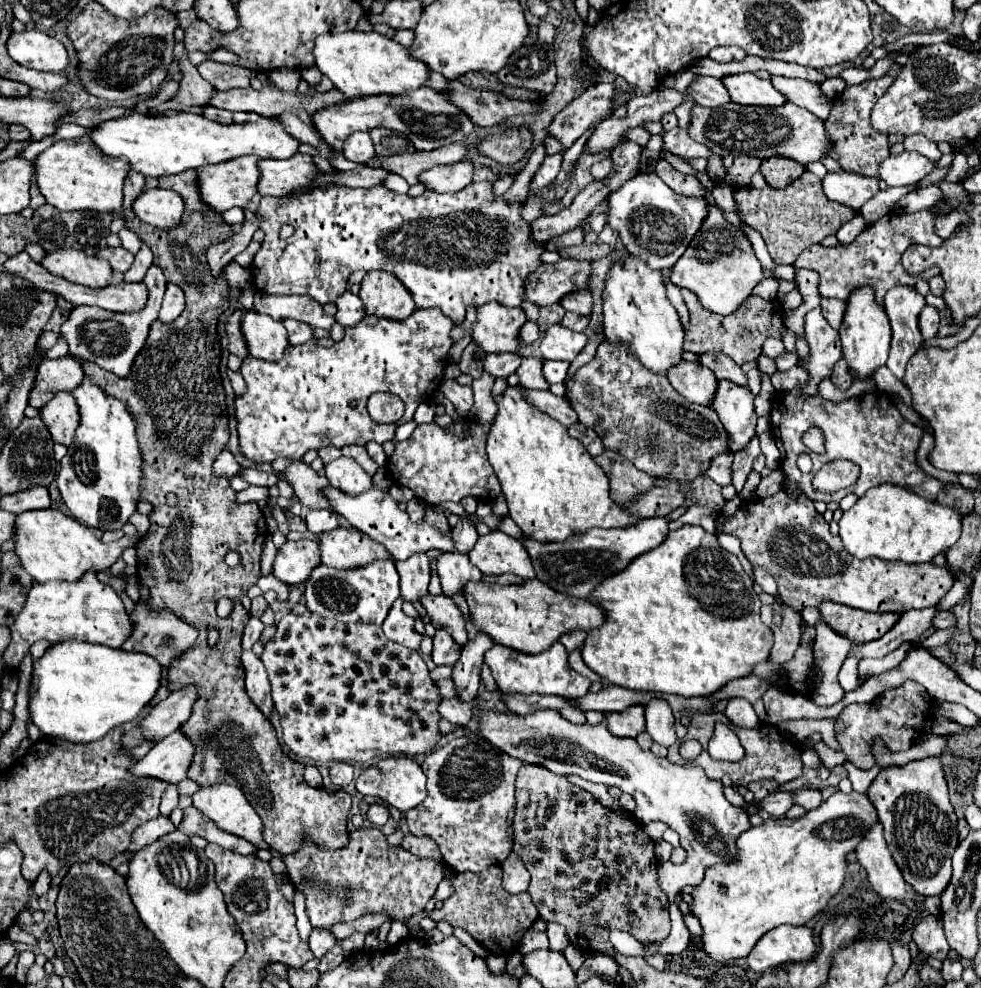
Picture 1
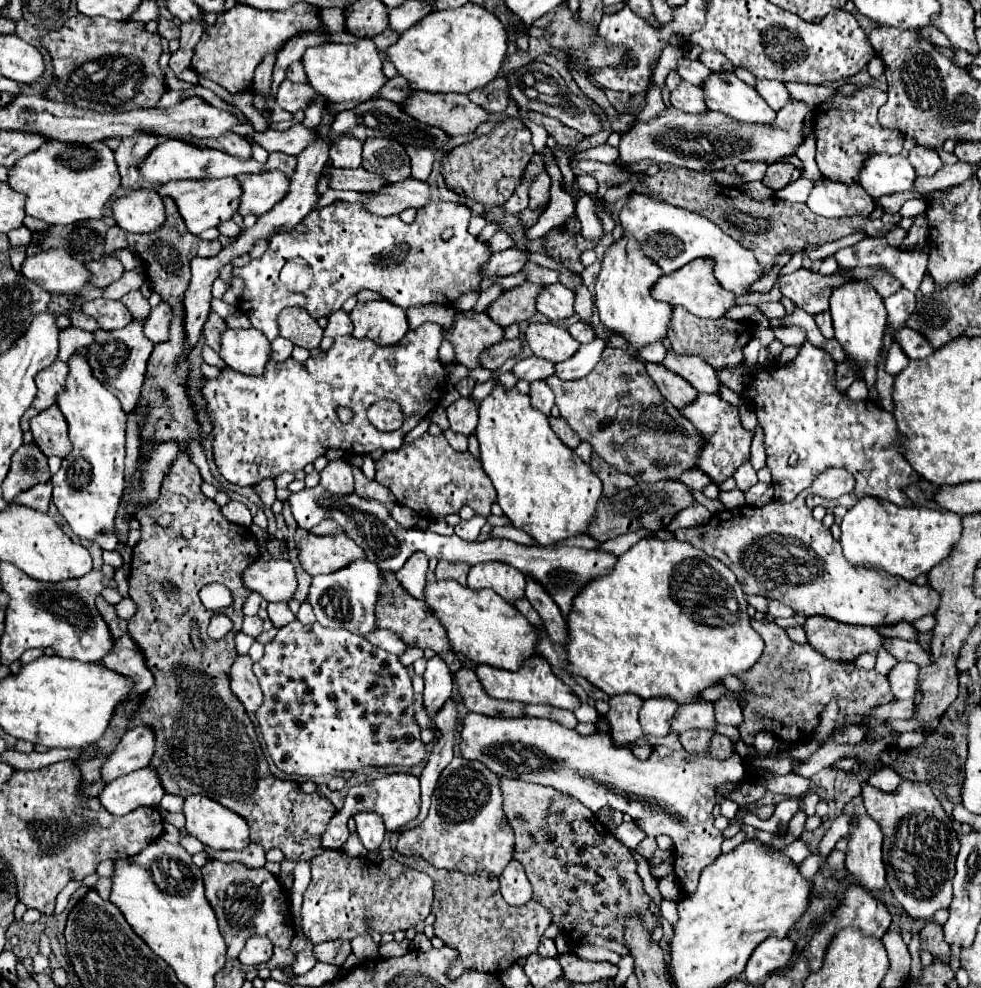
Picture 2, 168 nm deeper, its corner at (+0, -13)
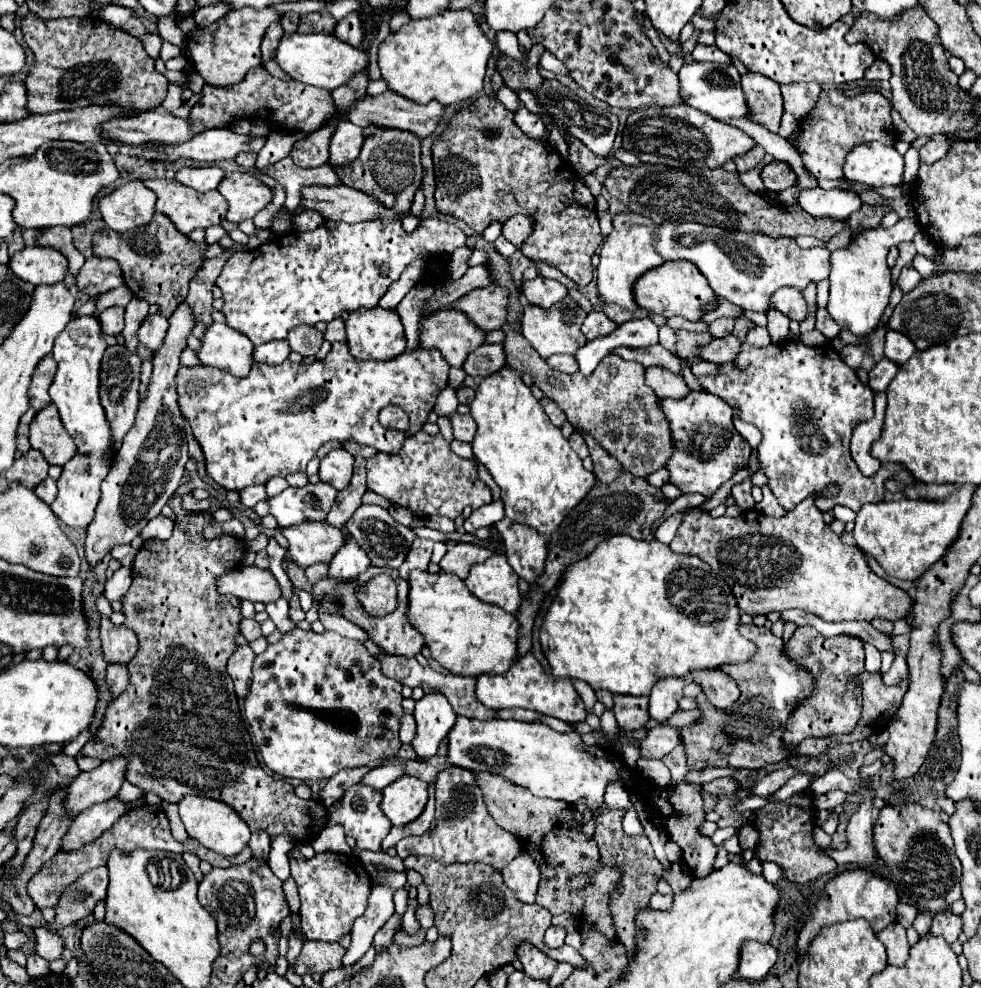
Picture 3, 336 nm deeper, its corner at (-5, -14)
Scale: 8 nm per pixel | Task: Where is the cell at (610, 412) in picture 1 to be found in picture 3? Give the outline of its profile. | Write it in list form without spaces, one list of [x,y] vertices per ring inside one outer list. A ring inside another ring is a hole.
[[[504,324],[500,328],[504,332],[504,352],[508,366],[530,374],[534,384],[544,392],[546,398],[554,400],[564,414],[568,416],[568,422],[574,428],[582,428],[588,432],[610,456],[614,456],[628,472],[634,476],[646,478],[650,472],[660,470],[666,466],[666,460],[672,456],[674,446],[670,438],[670,426],[658,406],[658,398],[654,392],[644,384],[644,368],[642,364],[626,362],[616,354],[604,356],[598,368],[590,376],[576,374],[562,374],[554,368],[550,368],[534,348],[530,348],[528,340],[524,340],[522,334],[514,332],[510,324]]]

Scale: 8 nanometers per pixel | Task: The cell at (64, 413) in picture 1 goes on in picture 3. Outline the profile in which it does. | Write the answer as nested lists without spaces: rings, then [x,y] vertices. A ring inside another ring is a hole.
[[[54,404],[42,408],[30,422],[30,444],[40,450],[48,464],[64,466],[76,452],[74,440],[66,432]]]

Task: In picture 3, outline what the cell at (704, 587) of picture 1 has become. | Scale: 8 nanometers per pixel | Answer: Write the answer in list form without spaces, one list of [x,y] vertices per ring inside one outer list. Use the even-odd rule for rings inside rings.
[[[618,534],[618,536],[598,544],[598,548],[594,548],[594,552],[590,556],[586,556],[584,560],[578,560],[570,568],[566,568],[566,572],[560,578],[558,592],[556,592],[556,596],[554,596],[542,624],[540,624],[538,638],[540,638],[542,652],[546,654],[546,660],[550,664],[552,676],[584,680],[594,690],[610,690],[612,694],[642,696],[642,694],[650,694],[654,682],[658,678],[664,678],[664,676],[686,676],[696,668],[720,668],[726,662],[746,662],[746,660],[750,660],[756,652],[756,646],[740,636],[740,632],[738,632],[740,614],[742,612],[736,606],[734,594],[730,592],[728,584],[706,562],[698,560],[698,556],[674,554],[666,544],[662,544],[658,540],[634,540],[632,536]]]

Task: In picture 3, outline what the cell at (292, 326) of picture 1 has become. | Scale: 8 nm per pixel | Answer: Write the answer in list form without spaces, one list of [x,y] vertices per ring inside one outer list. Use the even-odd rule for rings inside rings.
[[[274,340],[268,344],[260,344],[254,346],[254,362],[264,362],[270,366],[278,366],[282,364],[290,354],[290,346],[286,340]]]

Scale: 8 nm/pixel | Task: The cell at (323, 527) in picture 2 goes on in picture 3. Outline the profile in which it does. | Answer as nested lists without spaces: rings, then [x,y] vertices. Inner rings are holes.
[[[356,456],[354,474],[352,474],[348,488],[344,488],[336,494],[334,508],[326,516],[326,522],[330,526],[342,528],[346,524],[346,520],[350,520],[354,510],[362,504],[362,496],[366,492],[366,468],[364,466],[366,466],[366,460],[362,456]]]

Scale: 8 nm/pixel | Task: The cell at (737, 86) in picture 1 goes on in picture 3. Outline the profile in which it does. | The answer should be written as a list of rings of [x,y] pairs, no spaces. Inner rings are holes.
[[[688,62],[678,70],[680,78],[680,96],[682,102],[706,112],[714,118],[748,118],[748,106],[740,90],[740,74],[732,64],[714,64],[714,62]]]

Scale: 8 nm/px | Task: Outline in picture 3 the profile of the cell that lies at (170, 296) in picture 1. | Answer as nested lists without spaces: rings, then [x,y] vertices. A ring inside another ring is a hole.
[[[150,314],[142,322],[142,326],[138,328],[138,340],[148,350],[156,352],[162,346],[166,330],[168,330],[168,320],[164,316],[160,316],[160,314]]]

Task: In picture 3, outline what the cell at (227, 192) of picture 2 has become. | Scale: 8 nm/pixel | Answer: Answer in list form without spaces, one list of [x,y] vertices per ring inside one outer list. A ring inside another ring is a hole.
[[[154,178],[154,180],[144,180],[144,184],[156,194],[156,212],[168,216],[172,224],[182,232],[188,234],[194,228],[208,228],[220,224],[220,220],[226,216],[226,200],[218,190],[210,192],[196,192],[176,180],[164,180],[164,178]]]

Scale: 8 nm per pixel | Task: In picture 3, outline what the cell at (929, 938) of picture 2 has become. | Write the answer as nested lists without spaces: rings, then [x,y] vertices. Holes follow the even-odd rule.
[[[950,910],[946,912],[936,912],[934,914],[934,920],[932,920],[932,928],[930,928],[932,934],[936,936],[944,936],[944,940],[948,944],[956,942],[960,932],[962,932],[962,918],[952,914]]]

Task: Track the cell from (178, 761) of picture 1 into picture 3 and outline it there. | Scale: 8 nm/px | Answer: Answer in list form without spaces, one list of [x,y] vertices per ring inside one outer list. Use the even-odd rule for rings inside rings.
[[[112,798],[108,802],[94,804],[94,806],[86,808],[84,812],[80,812],[72,820],[68,832],[62,838],[60,852],[74,852],[76,848],[90,844],[92,840],[96,840],[102,832],[106,832],[126,812],[128,812],[126,804],[120,802],[118,798]]]

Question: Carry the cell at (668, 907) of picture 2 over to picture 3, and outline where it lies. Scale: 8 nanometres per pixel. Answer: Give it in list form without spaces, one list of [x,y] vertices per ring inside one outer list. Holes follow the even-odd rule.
[[[660,892],[650,898],[650,908],[654,908],[654,910],[668,910],[670,904],[672,904],[672,896],[664,896]]]

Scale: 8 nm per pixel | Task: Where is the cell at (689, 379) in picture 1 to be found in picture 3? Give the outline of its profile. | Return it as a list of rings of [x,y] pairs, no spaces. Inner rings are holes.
[[[650,366],[646,368],[646,384],[654,390],[654,394],[662,398],[682,398],[690,392],[686,386],[682,374],[664,370],[660,366]]]

